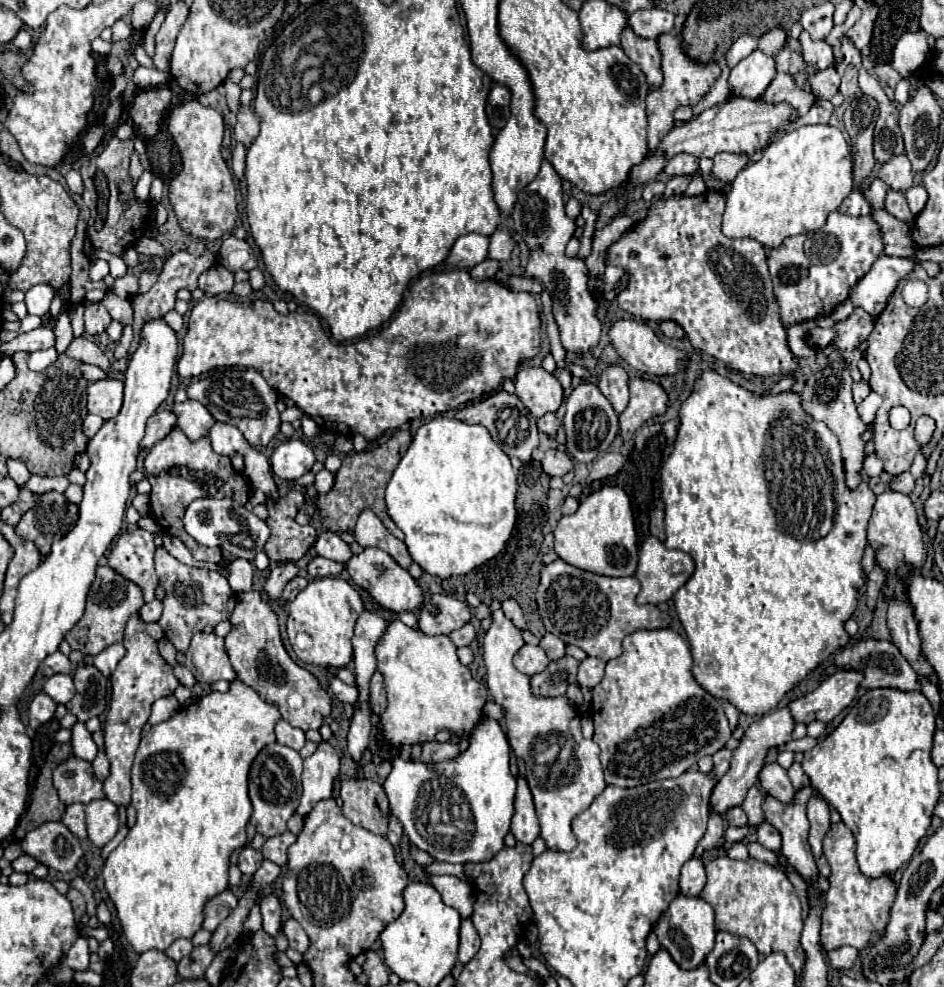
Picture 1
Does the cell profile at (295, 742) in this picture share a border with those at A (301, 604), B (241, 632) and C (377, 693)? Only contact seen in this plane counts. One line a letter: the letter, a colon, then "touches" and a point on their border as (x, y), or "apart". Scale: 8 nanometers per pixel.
A: apart
B: touches (293, 725)
C: apart

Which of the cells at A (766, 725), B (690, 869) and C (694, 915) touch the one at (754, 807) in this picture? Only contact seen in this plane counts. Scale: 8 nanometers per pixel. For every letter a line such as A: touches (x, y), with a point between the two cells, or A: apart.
A: touches (746, 792)
B: apart
C: apart

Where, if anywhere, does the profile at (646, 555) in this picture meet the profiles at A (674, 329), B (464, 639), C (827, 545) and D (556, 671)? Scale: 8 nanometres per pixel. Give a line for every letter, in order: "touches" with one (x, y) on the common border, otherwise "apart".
A: apart
B: apart
C: touches (691, 559)
D: apart

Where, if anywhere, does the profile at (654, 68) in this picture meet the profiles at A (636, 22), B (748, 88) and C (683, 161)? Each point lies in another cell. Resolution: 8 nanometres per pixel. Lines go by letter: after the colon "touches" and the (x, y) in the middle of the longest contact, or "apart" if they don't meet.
A: touches (639, 36)
B: apart
C: apart

